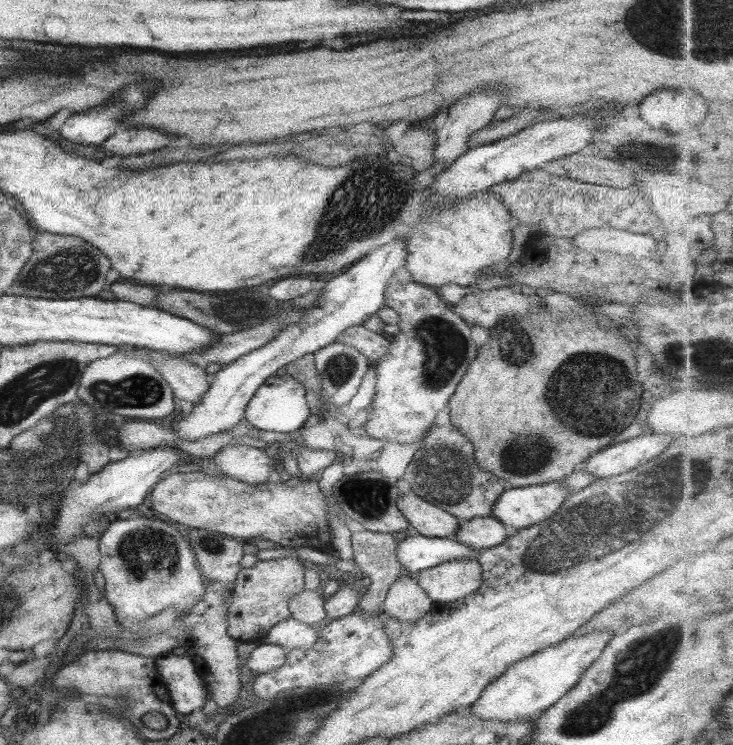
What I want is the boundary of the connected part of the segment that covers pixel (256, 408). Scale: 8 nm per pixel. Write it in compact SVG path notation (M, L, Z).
M273 374L267 377L251 396L251 400L245 406L244 419L257 430L271 430L272 433L283 432L283 434L296 431L304 425L310 416L304 391L303 386L294 378Z

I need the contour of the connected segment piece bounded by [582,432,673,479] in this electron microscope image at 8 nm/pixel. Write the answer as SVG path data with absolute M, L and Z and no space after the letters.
M648 432L637 437L605 446L583 463L583 469L593 477L607 478L625 474L636 466L655 458L672 442L671 435Z

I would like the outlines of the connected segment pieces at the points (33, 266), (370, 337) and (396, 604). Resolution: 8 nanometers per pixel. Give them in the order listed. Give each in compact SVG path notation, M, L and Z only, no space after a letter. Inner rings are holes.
M35 232L32 237L31 257L27 259L12 283L12 296L33 296L48 300L95 297L105 284L105 274L109 270L109 260L87 242L73 236L57 236L51 233ZM97 256L97 258L89 258Z
M361 324L357 325L343 330L334 342L353 347L373 364L377 362L377 359L385 356L391 338L383 333L377 334L366 330Z
M402 569L391 582L382 604L384 617L397 618L401 622L415 622L431 608L432 600Z

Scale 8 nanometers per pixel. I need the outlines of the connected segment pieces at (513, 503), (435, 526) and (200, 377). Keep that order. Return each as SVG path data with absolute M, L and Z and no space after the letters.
M563 479L524 487L505 488L491 508L495 517L509 532L527 528L549 518L565 498Z
M409 491L397 498L398 511L408 522L410 532L431 538L451 537L460 520L451 516L448 512L421 500L417 494Z
M148 350L151 365L167 381L177 400L195 405L209 388L209 378L203 368L189 364L187 360L163 352Z

